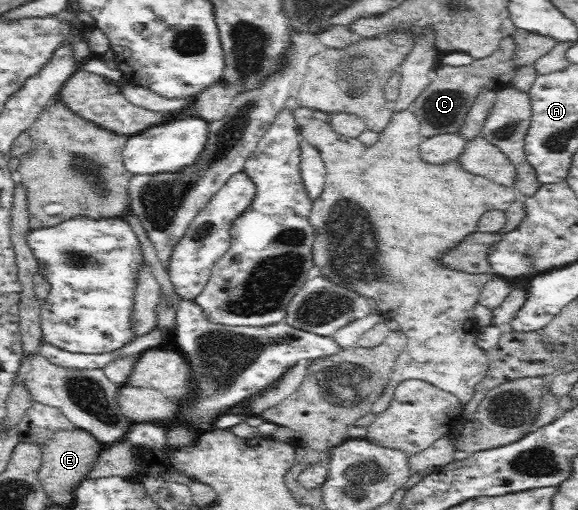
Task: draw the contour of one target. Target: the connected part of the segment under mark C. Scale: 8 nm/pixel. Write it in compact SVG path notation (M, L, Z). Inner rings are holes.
M512 37L502 38L498 42L498 48L482 59L474 59L472 64L454 67L441 64L435 70L438 77L431 82L418 96L409 104L409 109L416 115L419 122L419 131L423 138L430 138L437 134L452 134L459 132L459 127L464 122L464 116L476 100L482 90L494 89L508 84L514 78L518 65L513 62L514 41Z

